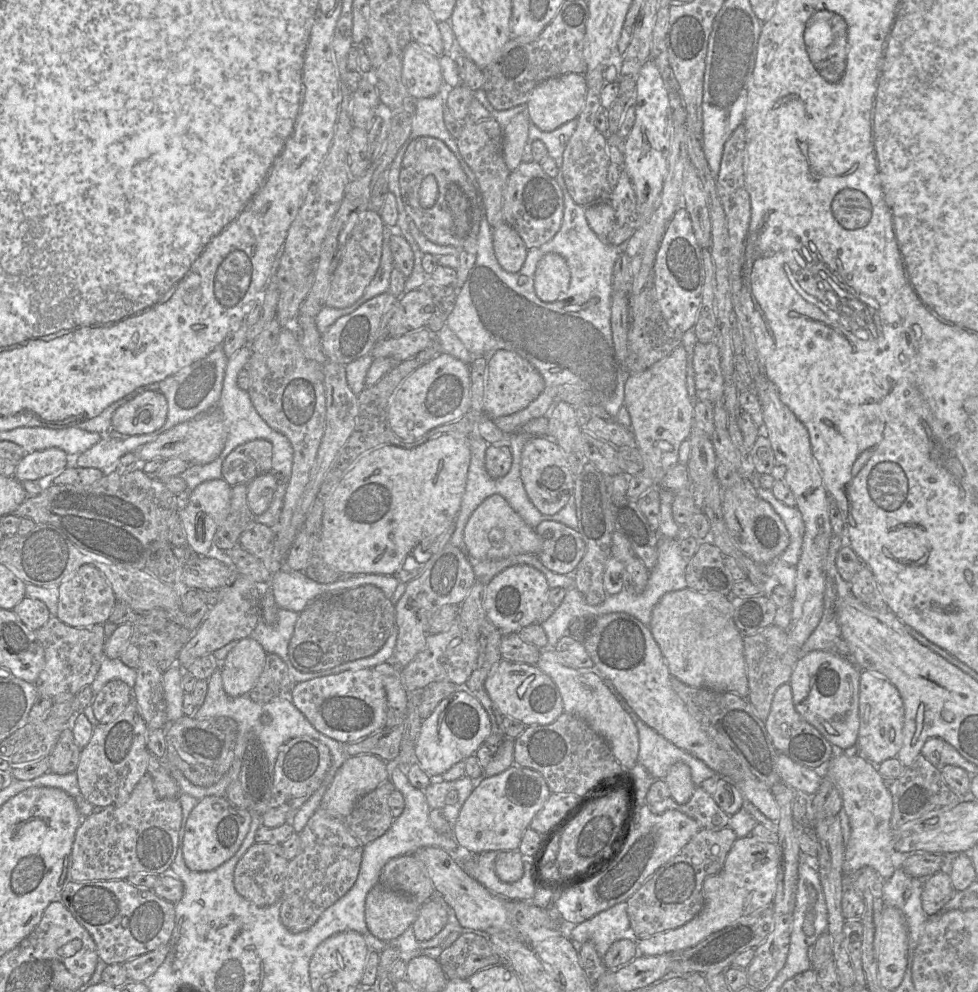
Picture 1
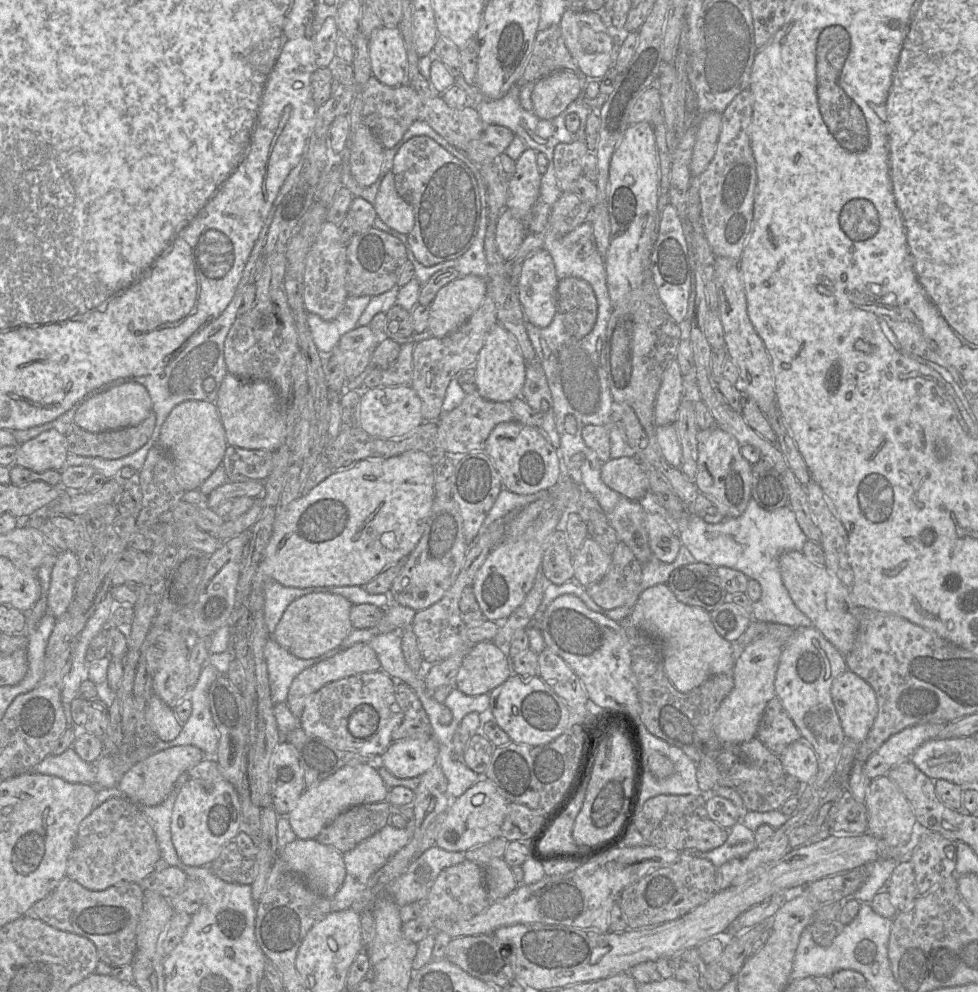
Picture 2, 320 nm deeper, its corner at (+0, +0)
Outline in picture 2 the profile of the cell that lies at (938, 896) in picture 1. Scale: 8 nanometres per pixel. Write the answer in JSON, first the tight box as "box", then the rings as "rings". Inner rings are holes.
{"box":[885,861,918,913],"rings":[[[901,861],[896,865],[885,885],[885,891],[889,894],[897,913],[912,909],[918,892],[911,862]]]}

